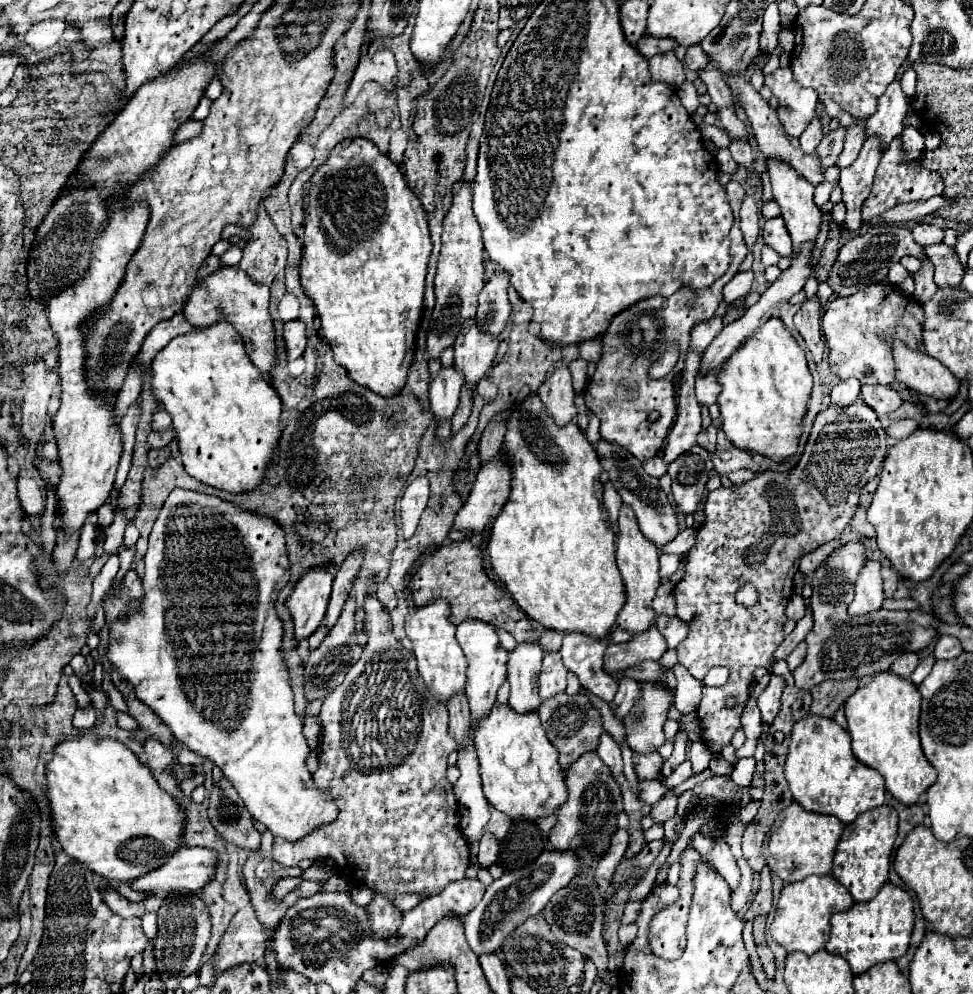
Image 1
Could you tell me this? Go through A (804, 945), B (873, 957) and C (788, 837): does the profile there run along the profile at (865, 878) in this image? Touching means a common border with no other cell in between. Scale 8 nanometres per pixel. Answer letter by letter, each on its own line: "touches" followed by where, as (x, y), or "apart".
A: touches (844, 887)
B: touches (873, 897)
C: touches (835, 849)

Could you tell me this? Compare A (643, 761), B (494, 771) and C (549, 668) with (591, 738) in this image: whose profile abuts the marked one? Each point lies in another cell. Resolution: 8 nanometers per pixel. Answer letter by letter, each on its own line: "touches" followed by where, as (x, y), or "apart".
A: apart
B: touches (550, 741)
C: touches (553, 695)

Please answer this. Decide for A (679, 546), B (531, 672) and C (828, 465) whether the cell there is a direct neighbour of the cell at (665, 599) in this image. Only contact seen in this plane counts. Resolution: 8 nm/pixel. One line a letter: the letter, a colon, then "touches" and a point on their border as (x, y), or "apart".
A: apart
B: apart
C: touches (675, 600)

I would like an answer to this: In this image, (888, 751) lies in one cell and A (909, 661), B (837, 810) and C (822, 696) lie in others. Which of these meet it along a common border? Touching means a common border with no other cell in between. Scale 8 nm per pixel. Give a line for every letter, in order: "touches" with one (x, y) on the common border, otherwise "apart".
A: touches (898, 675)
B: touches (864, 763)
C: touches (850, 694)

